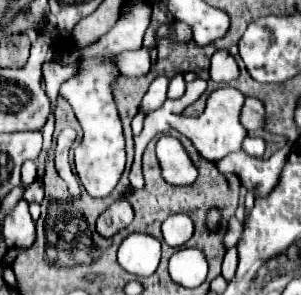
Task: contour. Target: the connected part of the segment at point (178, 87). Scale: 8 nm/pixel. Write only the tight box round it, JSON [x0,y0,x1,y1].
[168,73,186,99]

